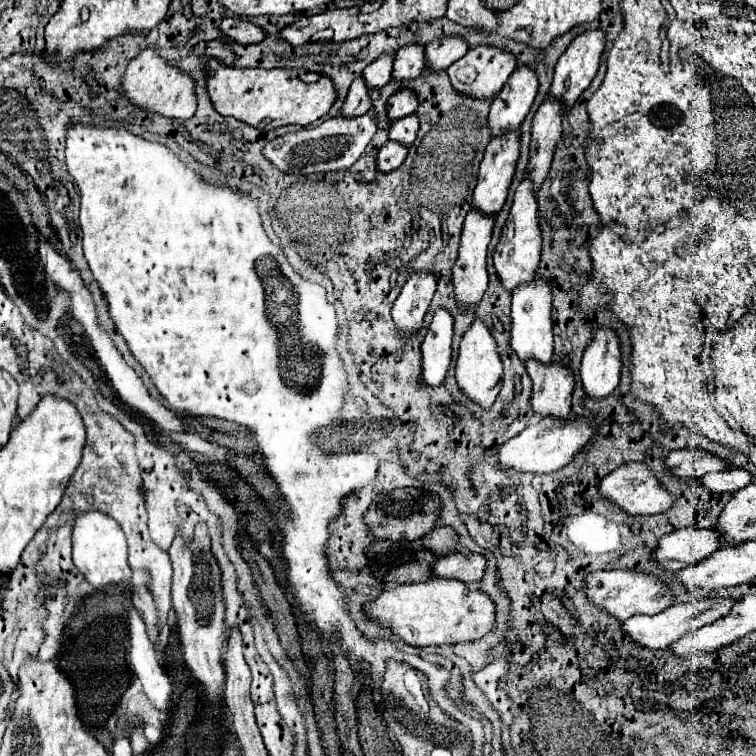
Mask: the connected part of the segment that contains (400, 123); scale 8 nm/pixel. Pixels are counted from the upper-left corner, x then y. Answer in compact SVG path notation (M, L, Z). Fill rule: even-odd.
M415 113L405 115L403 119L397 119L391 123L391 131L389 131L389 139L411 145L417 137L419 131L419 117Z

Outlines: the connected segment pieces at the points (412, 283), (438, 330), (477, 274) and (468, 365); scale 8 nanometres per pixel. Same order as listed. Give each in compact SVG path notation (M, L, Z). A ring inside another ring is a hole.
M413 271L409 275L391 311L397 329L407 335L415 335L421 329L425 311L429 309L431 297L437 289L437 281L439 277L431 271Z
M437 309L431 327L423 339L423 383L441 385L451 363L453 317L447 309Z
M471 209L465 217L463 223L463 233L461 233L461 247L459 247L459 257L453 267L453 287L455 287L455 297L461 307L475 305L481 295L487 289L487 247L493 237L493 227L495 227L497 215L489 213L479 213L479 209Z
M479 317L473 321L473 325L465 331L465 335L461 339L455 377L457 377L457 383L459 383L461 391L469 399L483 405L485 409L489 409L493 405L495 397L501 391L503 365L501 365L501 357L499 357L499 351L497 351L497 343L495 343L495 337L491 335L491 331L487 329L487 325L483 325L483 321Z

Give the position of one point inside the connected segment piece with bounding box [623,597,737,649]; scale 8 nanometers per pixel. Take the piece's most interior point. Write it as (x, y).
(657, 631)

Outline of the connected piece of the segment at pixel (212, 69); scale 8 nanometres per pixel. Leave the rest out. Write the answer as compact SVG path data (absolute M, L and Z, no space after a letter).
M209 59L207 69L207 91L215 109L225 117L235 117L247 125L263 127L267 131L281 125L305 127L323 117L337 99L335 85L327 75L321 75L321 79L315 83L305 83L299 77L299 69L239 69L227 67L219 59Z

